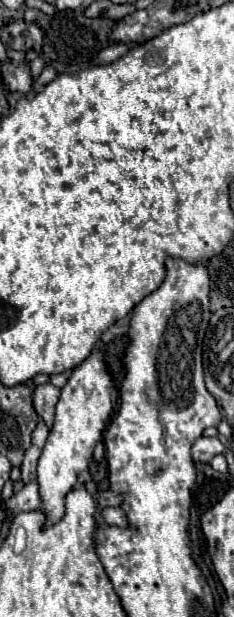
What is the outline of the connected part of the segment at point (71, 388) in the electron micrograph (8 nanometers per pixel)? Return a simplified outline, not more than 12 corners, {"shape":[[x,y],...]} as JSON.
{"shape":[[104,354],[74,368],[38,460],[46,526],[118,406]]}

